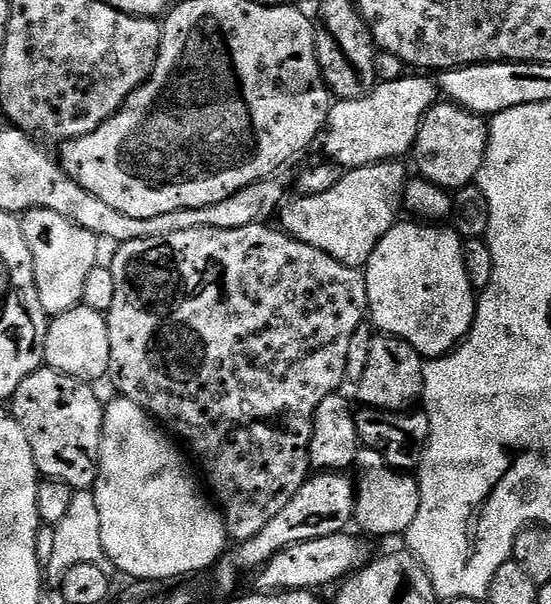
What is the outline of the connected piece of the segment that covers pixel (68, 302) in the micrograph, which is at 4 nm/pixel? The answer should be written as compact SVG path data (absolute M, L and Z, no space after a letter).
M30 208L22 213L21 223L25 242L29 242L29 254L33 254L37 298L41 298L41 306L47 311L48 317L54 318L80 307L85 277L89 270L97 267L100 237L77 226L69 218L61 218L61 214L53 214L53 210Z

